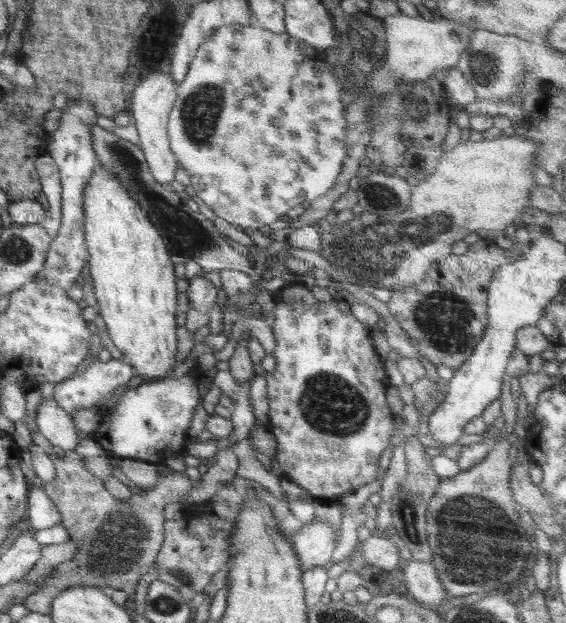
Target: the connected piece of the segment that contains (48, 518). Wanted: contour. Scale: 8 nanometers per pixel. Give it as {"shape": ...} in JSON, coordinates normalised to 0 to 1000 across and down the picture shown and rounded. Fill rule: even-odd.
{"shape":[[[55,775],[49,795],[48,831],[60,849],[88,849],[110,838],[110,825],[80,795],[71,775]]]}

